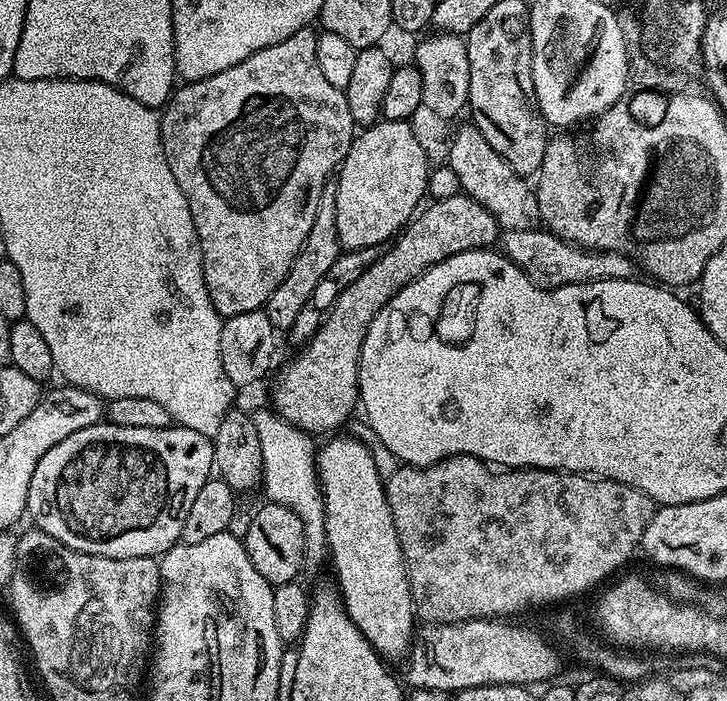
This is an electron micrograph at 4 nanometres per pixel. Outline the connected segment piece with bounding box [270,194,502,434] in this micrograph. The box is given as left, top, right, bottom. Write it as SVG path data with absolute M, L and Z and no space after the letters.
M461 194L454 198L432 200L429 205L429 208L424 206L417 211L416 215L409 220L404 231L399 233L381 251L380 257L368 267L366 274L362 274L362 278L354 278L354 282L350 282L350 286L346 286L342 290L342 294L334 302L331 312L323 317L320 329L312 335L307 344L297 351L300 353L280 373L278 373L279 371L275 373L275 376L277 375L276 385L272 388L270 404L281 419L309 434L317 434L316 432L332 434L343 429L340 427L344 423L346 423L345 425L349 423L348 415L355 408L357 411L358 408L362 342L366 338L366 330L370 330L370 322L379 314L382 306L386 306L386 302L390 302L390 298L394 298L394 294L398 294L403 288L410 286L410 282L414 282L419 276L426 274L426 270L430 270L438 262L442 262L454 254L462 254L475 248L492 248L501 235L502 229L500 223L494 218L494 214L490 214L490 210L486 210L486 206L474 202L474 198Z

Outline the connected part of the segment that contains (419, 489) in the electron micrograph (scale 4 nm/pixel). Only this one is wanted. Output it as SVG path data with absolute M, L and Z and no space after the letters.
M447 456L445 460L439 460L437 464L431 464L425 468L413 468L411 466L397 467L396 473L387 477L384 485L384 493L388 499L390 506L390 514L394 518L394 530L398 530L398 542L402 546L402 554L404 561L408 567L408 581L410 582L410 590L412 591L412 603L414 605L414 612L417 617L421 616L421 621L424 624L459 624L462 620L486 620L489 618L512 618L515 612L524 612L527 608L540 608L543 604L550 604L546 606L556 606L561 602L559 600L568 600L571 596L580 596L583 592L591 590L595 584L603 585L609 578L615 577L621 571L620 567L627 562L632 556L632 551L641 547L644 531L650 522L654 511L654 502L646 494L642 494L642 490L638 490L634 486L626 486L622 482L614 482L607 478L598 476L590 476L583 472L562 472L553 470L551 468L514 468L511 470L497 470L495 467L489 466L484 461L474 458L473 456Z

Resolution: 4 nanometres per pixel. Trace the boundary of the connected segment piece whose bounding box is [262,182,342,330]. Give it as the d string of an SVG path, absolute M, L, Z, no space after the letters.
M329 182L324 185L322 194L318 198L318 210L314 214L314 226L310 226L310 234L306 234L306 242L302 250L294 258L286 278L270 294L270 298L264 303L262 311L266 318L270 318L270 326L277 330L287 330L294 326L294 318L302 314L302 310L308 307L310 294L318 287L318 282L326 278L330 266L338 262L341 254L340 239L338 238L338 214L336 213L336 186L335 183Z

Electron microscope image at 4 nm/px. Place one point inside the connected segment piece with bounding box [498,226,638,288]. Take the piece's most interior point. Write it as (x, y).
(551, 262)

